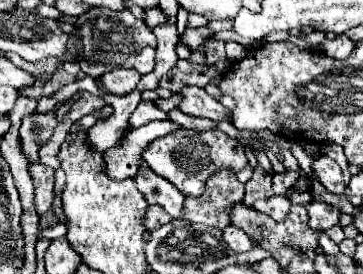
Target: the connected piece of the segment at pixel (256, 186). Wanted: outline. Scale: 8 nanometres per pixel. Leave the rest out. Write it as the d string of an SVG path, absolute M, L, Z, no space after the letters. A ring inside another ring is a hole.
M256 164L252 178L246 182L246 196L244 196L244 204L252 206L256 200L260 198L270 198L272 192L272 174L266 172L260 164Z

